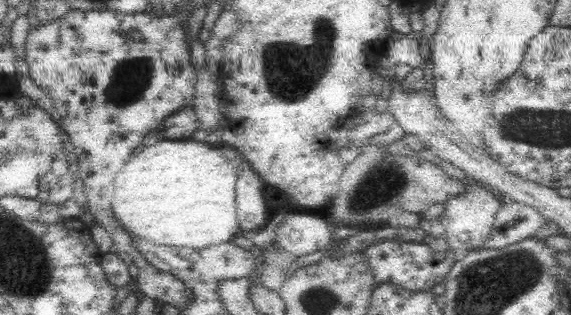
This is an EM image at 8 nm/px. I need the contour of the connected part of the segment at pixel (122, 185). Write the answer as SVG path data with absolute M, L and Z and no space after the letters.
M152 139L140 146L116 173L112 212L133 237L195 250L242 241L235 183L237 169L213 149L213 141Z

